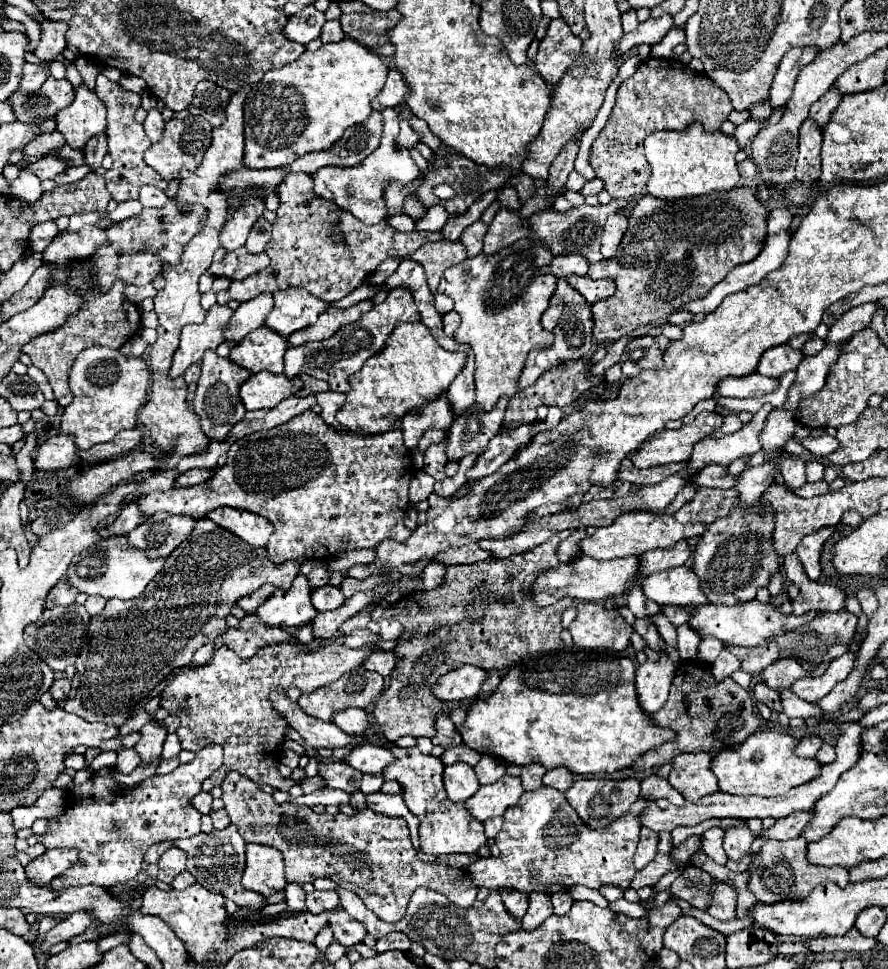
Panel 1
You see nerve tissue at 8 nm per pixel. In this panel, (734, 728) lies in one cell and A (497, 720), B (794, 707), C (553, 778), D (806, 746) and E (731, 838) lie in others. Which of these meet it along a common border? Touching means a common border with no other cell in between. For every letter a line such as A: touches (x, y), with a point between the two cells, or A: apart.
A: touches (659, 744)
B: apart
C: apart
D: apart
E: apart

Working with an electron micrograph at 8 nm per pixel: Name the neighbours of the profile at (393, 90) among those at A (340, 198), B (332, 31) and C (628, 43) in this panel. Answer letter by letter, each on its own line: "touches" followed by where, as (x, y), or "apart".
A: touches (388, 107)
B: apart
C: apart

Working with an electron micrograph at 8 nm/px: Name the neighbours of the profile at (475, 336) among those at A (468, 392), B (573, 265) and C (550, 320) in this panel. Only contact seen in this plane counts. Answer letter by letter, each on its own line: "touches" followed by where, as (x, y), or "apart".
A: touches (475, 369)
B: touches (549, 272)
C: touches (541, 321)

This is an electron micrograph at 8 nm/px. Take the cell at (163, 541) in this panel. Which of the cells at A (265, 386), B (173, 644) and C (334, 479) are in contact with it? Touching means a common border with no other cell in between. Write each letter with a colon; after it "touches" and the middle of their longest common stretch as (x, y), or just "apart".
A: apart
B: touches (184, 540)
C: touches (173, 513)

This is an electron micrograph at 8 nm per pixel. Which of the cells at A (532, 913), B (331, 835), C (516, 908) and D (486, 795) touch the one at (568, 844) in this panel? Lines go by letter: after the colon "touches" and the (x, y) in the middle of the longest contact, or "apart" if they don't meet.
A: touches (540, 891)
B: touches (472, 879)
C: touches (516, 890)
D: touches (515, 804)

